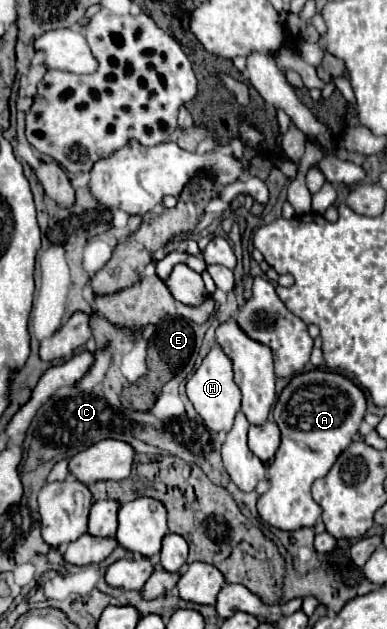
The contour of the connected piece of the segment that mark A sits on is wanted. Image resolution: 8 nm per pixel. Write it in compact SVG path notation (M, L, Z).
M324 369L298 373L290 379L274 405L274 421L282 431L282 443L268 465L272 487L258 499L260 517L278 529L314 527L320 505L312 499L312 483L336 463L338 455L354 441L366 415L366 395L348 377Z

